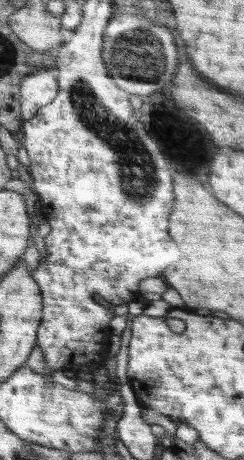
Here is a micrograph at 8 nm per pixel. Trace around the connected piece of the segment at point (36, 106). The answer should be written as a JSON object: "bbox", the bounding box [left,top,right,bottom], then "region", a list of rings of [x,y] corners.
{"bbox":[20,71,58,120],"region":[[[53,71],[31,72],[24,78],[20,91],[23,119],[30,120],[42,107],[50,104],[58,92],[58,77]]]}

